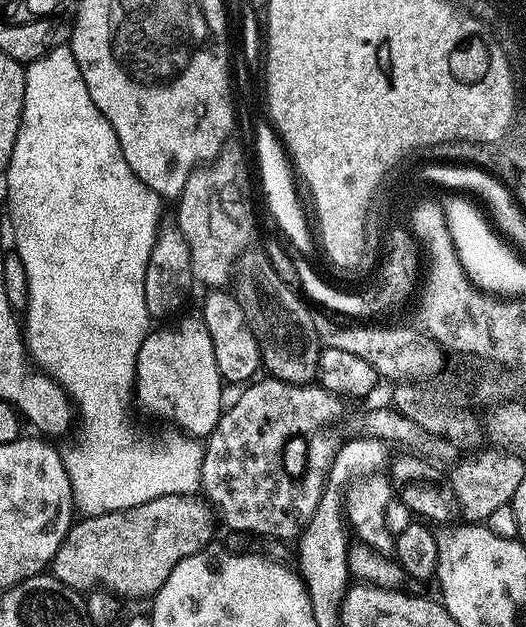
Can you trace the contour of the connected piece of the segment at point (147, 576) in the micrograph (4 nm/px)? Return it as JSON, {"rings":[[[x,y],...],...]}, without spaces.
{"rings":[[[189,493],[187,495],[163,495],[159,498],[152,499],[151,502],[140,503],[139,506],[129,507],[127,510],[112,511],[111,514],[84,517],[76,521],[72,528],[69,529],[65,540],[61,543],[60,550],[53,557],[51,574],[65,585],[69,585],[80,592],[90,592],[99,587],[103,587],[105,590],[124,599],[143,598],[145,596],[146,598],[152,597],[162,588],[163,583],[170,577],[171,570],[178,565],[179,561],[182,561],[183,558],[187,558],[195,552],[202,551],[208,545],[206,543],[213,536],[213,516],[215,520],[215,510],[208,499],[194,493]]]}

